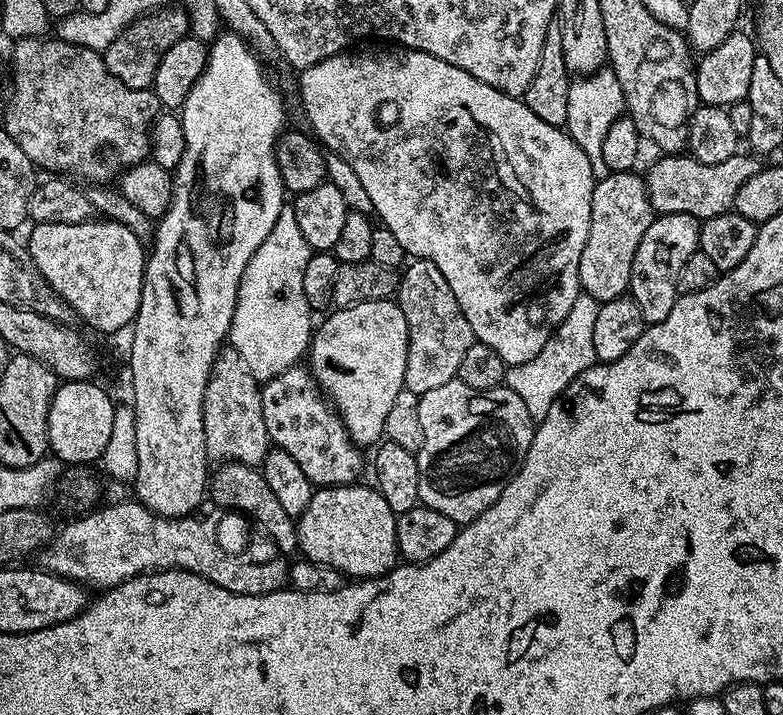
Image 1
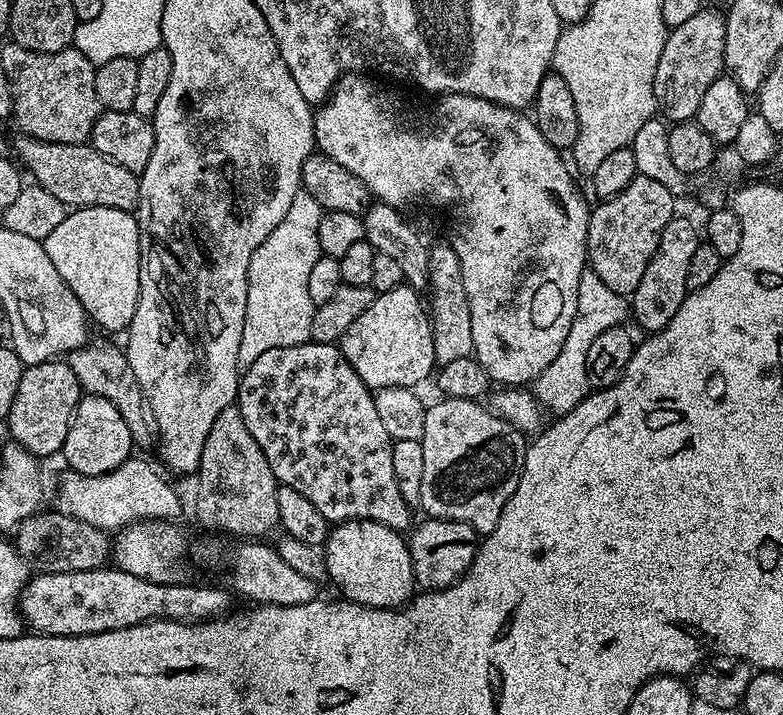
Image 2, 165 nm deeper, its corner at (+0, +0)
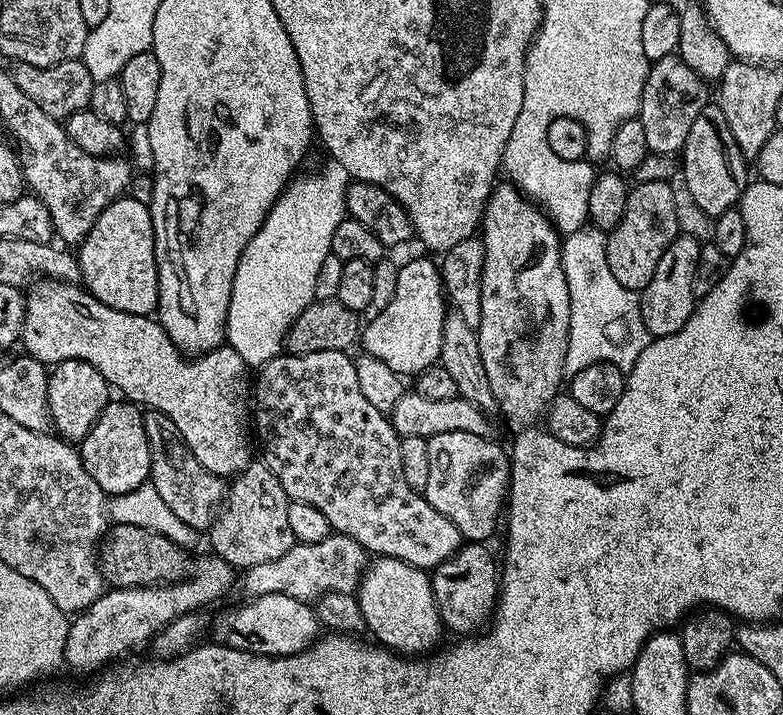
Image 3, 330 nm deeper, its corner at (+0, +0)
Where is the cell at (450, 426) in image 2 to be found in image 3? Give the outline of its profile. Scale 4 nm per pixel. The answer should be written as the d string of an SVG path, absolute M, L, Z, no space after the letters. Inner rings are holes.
M455 432L454 434L434 434L428 437L430 450L430 478L422 493L425 500L438 510L454 526L458 526L461 537L468 542L488 542L496 532L496 519L501 519L506 508L506 497L510 483L510 456L500 444L495 444L488 436Z

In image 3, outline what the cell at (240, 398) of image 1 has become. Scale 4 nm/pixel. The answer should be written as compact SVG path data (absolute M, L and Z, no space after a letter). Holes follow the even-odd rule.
M252 462L231 477L226 488L226 499L215 513L206 535L212 543L211 551L221 556L237 570L258 566L258 562L274 562L296 543L290 530L289 498L282 490L282 482L263 462Z

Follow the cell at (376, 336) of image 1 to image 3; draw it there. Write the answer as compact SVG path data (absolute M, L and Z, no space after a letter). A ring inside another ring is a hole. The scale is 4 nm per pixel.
M432 260L403 261L398 274L398 290L394 298L390 298L390 306L375 313L371 317L373 320L369 324L367 321L362 328L363 351L386 362L390 370L405 378L415 377L422 370L433 367L442 350L446 293L437 261Z

